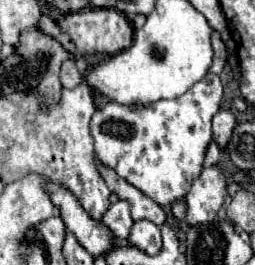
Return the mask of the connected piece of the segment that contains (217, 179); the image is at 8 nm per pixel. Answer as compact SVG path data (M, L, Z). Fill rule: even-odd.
M218 165L206 167L186 195L186 221L196 225L216 219L216 213L226 199L226 187L228 181L224 171Z

